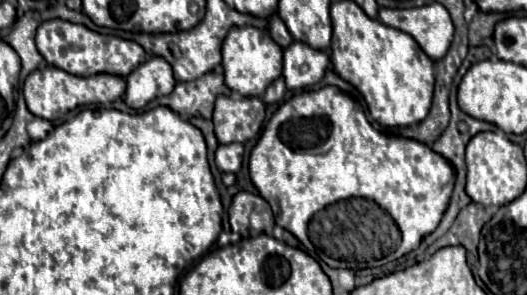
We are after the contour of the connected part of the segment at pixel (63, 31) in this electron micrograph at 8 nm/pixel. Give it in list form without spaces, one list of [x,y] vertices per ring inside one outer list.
[[[61,18],[43,22],[37,28],[35,42],[37,42],[37,50],[47,60],[47,64],[57,66],[75,76],[89,76],[99,72],[127,76],[133,68],[137,68],[145,60],[145,50],[137,42],[113,34],[99,34],[95,30],[89,30],[83,24],[73,24]]]

